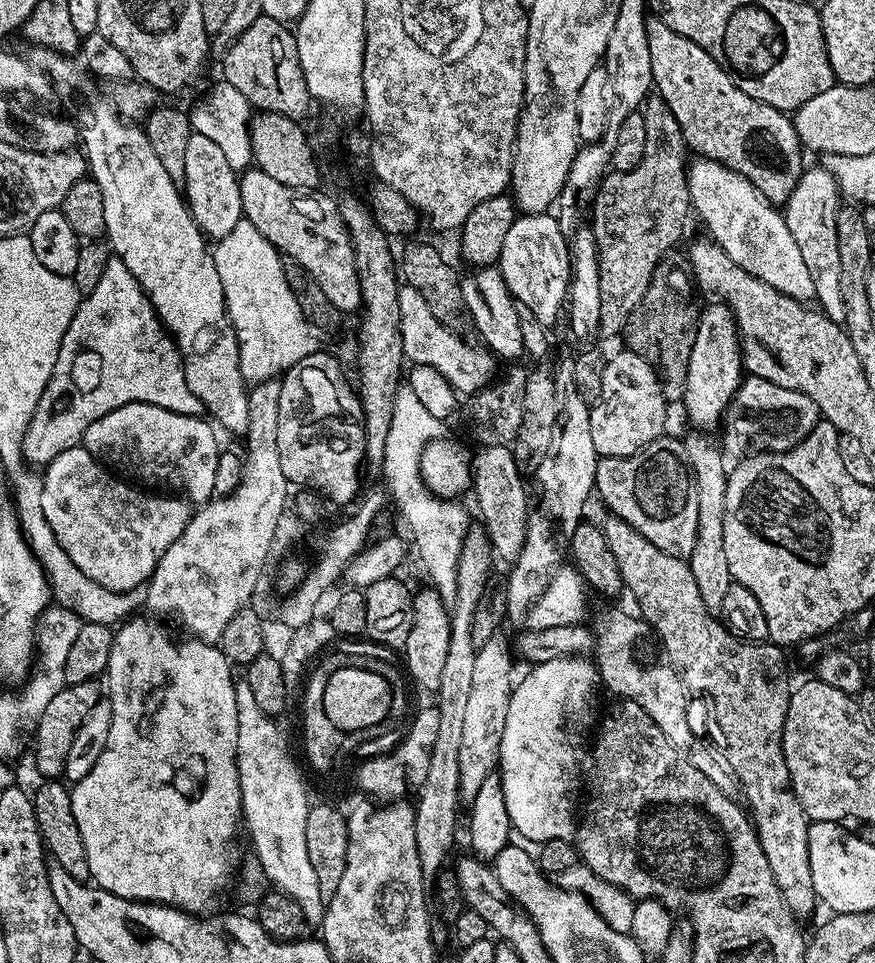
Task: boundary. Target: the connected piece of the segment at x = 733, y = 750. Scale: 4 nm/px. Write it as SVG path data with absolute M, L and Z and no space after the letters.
M607 515L605 522L601 523L601 529L603 536L606 538L606 546L610 546L610 554L614 554L614 562L618 562L618 570L620 571L620 577L624 583L624 588L627 591L632 591L632 596L636 599L636 604L640 607L638 610L639 615L649 629L656 628L656 636L660 639L660 644L664 647L664 652L667 663L679 672L679 676L684 681L684 685L687 691L691 693L693 697L701 696L704 699L704 708L708 711L708 732L711 743L720 748L730 760L732 766L734 766L734 773L740 779L740 790L743 799L748 799L746 803L747 811L750 813L750 819L755 827L756 834L760 838L760 845L762 850L766 854L766 858L770 862L772 867L772 873L776 875L776 884L780 888L780 891L784 894L784 899L788 901L788 909L793 914L801 914L800 912L808 912L812 907L817 907L818 901L816 899L816 891L812 885L812 879L810 878L810 866L807 859L802 858L795 852L795 848L800 850L807 849L808 846L808 825L809 821L806 819L803 812L800 811L800 803L798 798L794 794L792 789L792 783L790 782L790 770L786 770L786 758L784 757L784 748L780 744L782 742L782 734L784 733L784 719L786 718L786 710L788 709L788 697L790 695L790 687L788 688L788 668L784 665L784 656L782 653L781 645L771 642L753 642L751 640L740 640L736 636L733 636L719 619L713 613L709 612L707 606L702 602L702 594L698 594L698 582L694 582L694 574L690 570L687 559L671 556L666 554L662 550L658 550L658 546L654 546L654 542L650 542L640 534L634 527L622 519L618 519L616 516Z

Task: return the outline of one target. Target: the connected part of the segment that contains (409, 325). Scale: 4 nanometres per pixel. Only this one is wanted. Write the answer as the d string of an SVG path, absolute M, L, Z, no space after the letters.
M407 286L401 287L400 290L400 333L405 357L413 365L424 365L438 370L457 394L476 393L491 384L497 375L497 357L493 356L487 347L475 348L474 345L467 344L461 333L447 328L432 313L426 298L422 298L418 290Z

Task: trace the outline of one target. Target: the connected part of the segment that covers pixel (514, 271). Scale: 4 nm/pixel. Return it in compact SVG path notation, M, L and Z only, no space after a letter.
M524 214L517 218L502 244L498 267L513 297L530 306L540 323L552 326L559 316L561 319L572 278L572 257L566 233L555 215Z

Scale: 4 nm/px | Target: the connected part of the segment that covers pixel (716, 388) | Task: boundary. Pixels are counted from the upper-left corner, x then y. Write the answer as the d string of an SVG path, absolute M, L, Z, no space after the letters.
M712 302L708 309L699 313L697 334L690 350L689 370L686 375L685 394L682 401L684 412L693 429L709 430L721 423L732 395L742 383L742 341L736 318L727 304Z

